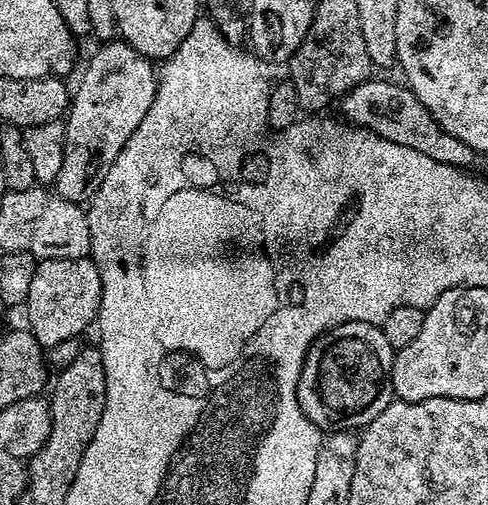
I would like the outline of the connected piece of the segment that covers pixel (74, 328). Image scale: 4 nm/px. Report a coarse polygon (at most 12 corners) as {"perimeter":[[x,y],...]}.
{"perimeter":[[91,257],[37,261],[27,329],[80,338],[105,292]]}

